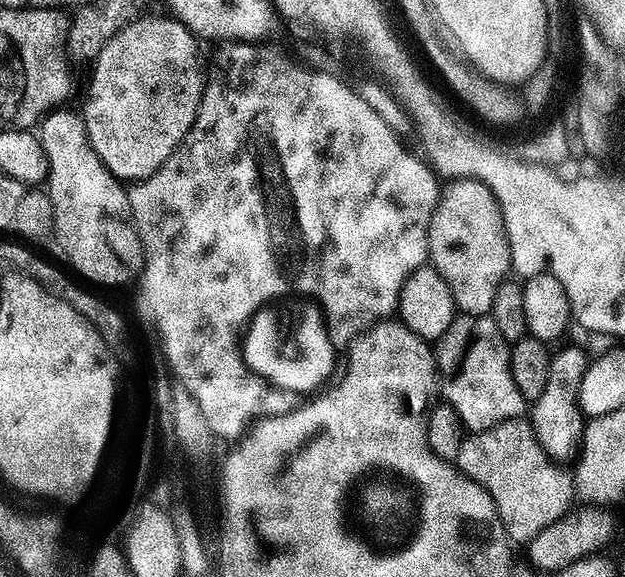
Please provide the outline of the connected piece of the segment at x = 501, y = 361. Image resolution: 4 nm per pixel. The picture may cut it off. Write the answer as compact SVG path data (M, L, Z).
M459 314L452 325L448 325L441 339L437 340L436 367L441 379L440 395L442 391L441 398L454 406L467 432L492 429L492 425L500 425L509 419L520 419L527 414L528 400L520 393L520 389L516 389L516 381L512 379L510 349L511 344L506 342L496 327L496 321L489 315Z

